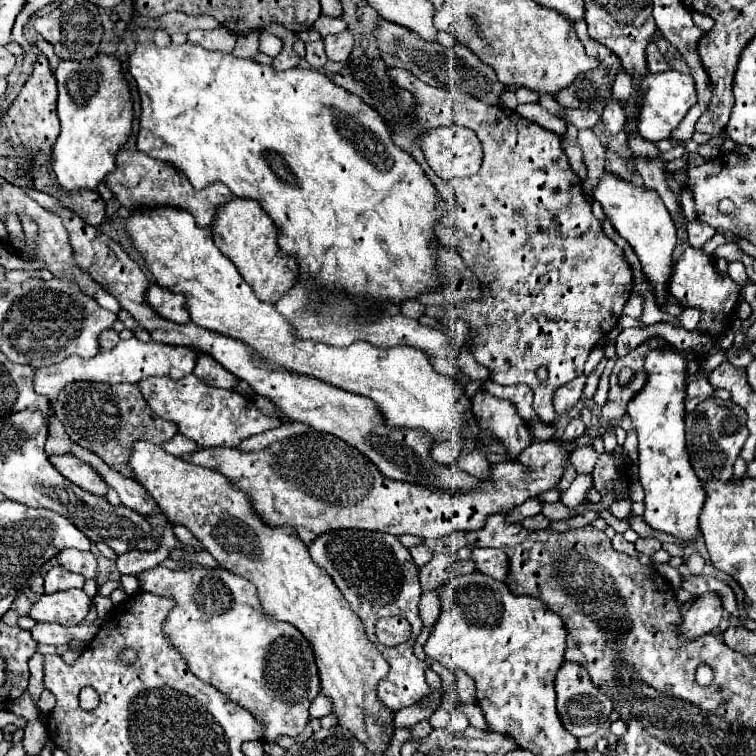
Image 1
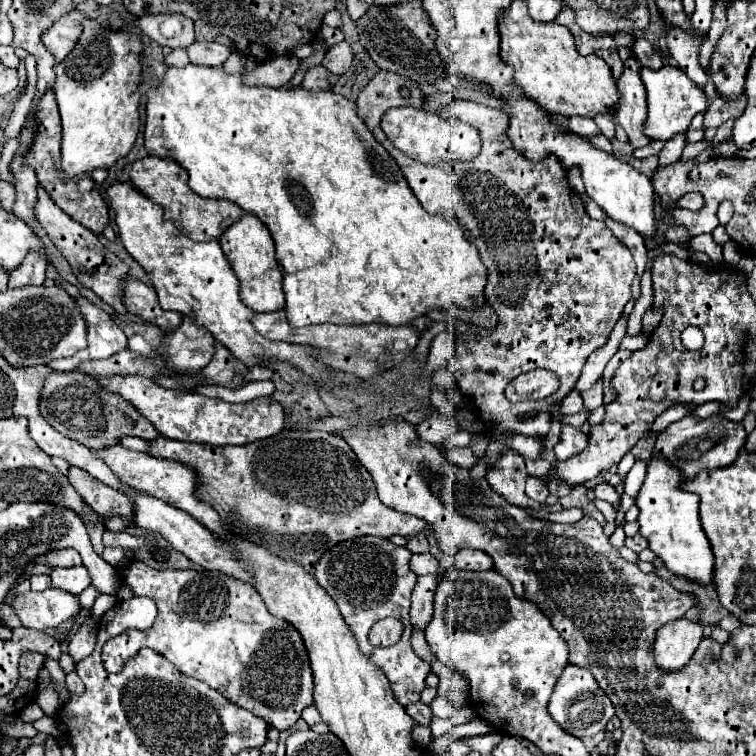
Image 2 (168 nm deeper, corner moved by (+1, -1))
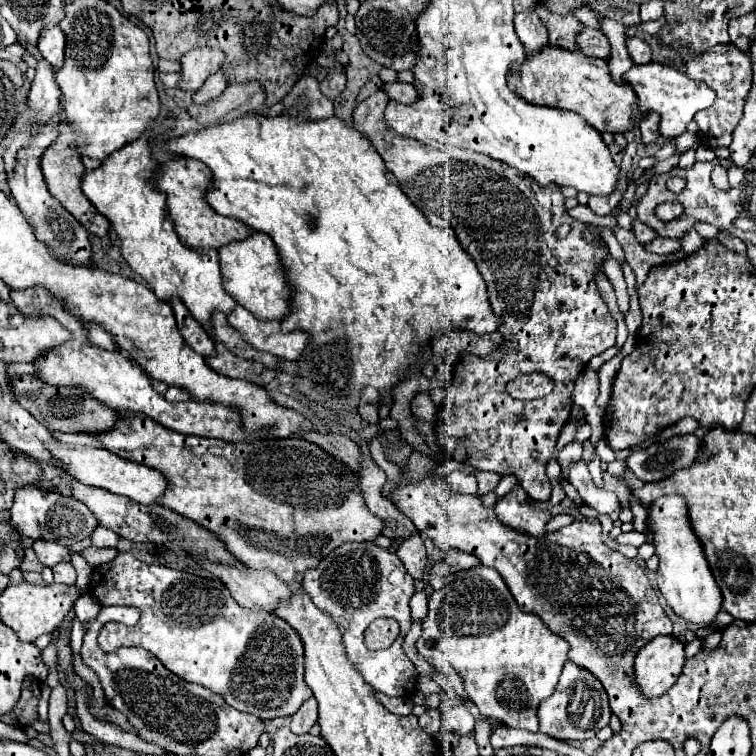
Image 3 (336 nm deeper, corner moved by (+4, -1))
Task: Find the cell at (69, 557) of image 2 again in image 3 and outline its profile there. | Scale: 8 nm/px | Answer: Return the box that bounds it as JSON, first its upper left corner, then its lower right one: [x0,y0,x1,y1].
[33,540,71,566]

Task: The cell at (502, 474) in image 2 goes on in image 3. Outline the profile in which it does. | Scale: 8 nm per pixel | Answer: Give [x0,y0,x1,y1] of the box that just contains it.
[495,486,551,536]

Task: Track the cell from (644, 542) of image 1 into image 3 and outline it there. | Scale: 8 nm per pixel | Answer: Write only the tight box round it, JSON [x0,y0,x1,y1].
[615,530,645,548]

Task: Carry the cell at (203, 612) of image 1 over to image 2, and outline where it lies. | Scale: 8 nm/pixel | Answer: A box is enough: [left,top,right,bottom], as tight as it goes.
[102,560,314,732]

